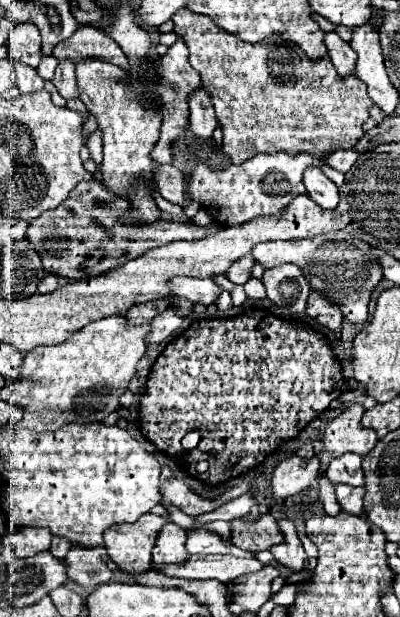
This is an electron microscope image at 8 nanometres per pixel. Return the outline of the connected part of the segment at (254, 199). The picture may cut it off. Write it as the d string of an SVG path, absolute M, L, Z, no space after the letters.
M337 149L329 151L321 157L301 153L299 167L291 167L291 155L287 153L273 153L273 155L259 155L241 165L227 165L227 169L211 171L207 163L197 163L195 171L189 179L189 197L197 201L217 223L221 225L241 225L255 217L267 215L281 215L281 211L293 201L297 195L307 195L303 185L303 173L307 167L321 167L329 165L341 173L347 173L353 163L359 159L359 151L353 149Z

